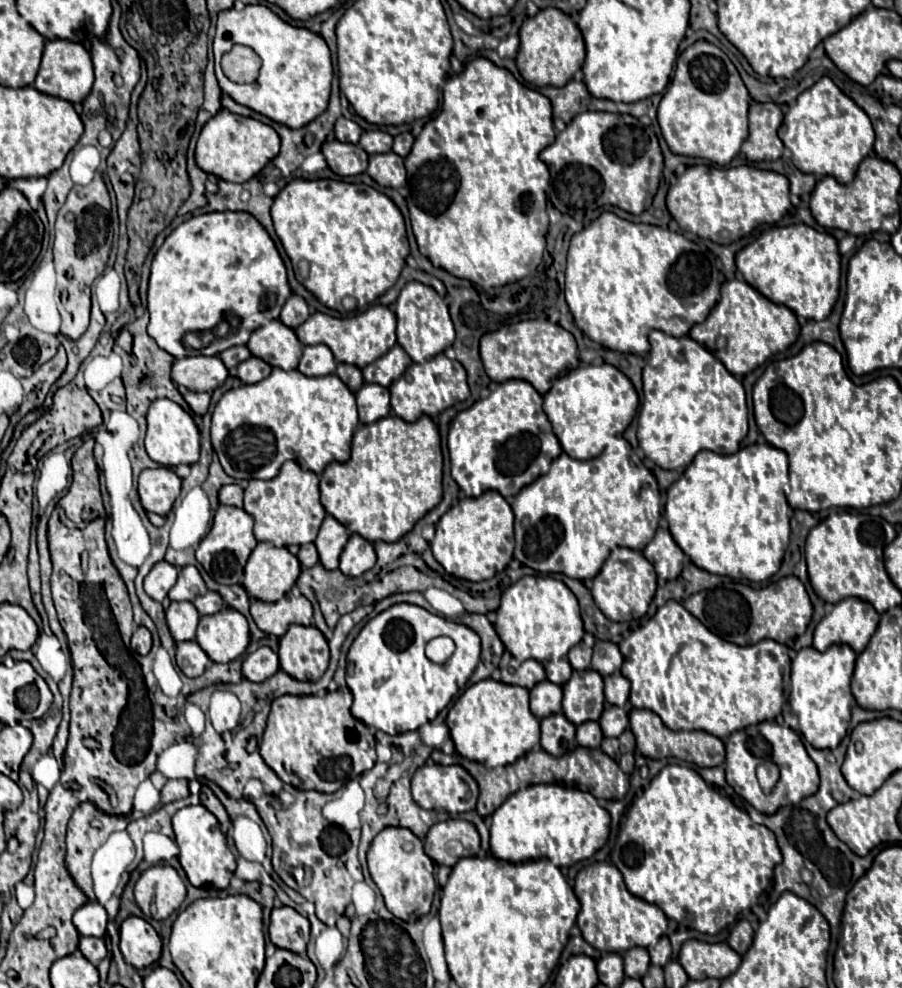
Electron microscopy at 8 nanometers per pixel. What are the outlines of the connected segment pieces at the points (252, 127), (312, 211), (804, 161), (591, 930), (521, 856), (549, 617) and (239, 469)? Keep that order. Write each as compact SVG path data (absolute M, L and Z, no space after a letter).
M220 109L218 117L212 117L204 127L196 143L196 163L206 173L212 173L224 181L244 183L252 179L258 171L266 167L280 151L280 137L278 133L252 117L242 117L230 113L228 109Z
M294 179L274 197L272 219L276 235L292 259L296 279L308 291L312 291L320 303L336 311L344 311L344 297L354 297L358 309L364 309L376 301L396 283L410 253L400 209L390 197L364 183L346 183L336 179Z
M822 77L818 83L796 97L796 101L786 111L778 135L792 151L792 163L802 173L812 173L816 177L834 175L838 183L844 185L852 183L860 161L872 153L874 145L870 117L848 95L844 95L830 77Z
M596 861L588 867L580 869L574 885L576 897L580 901L578 927L582 937L600 951L624 953L632 947L648 947L658 941L668 927L668 919L658 905L652 905L640 897L634 897L622 879L622 873L616 865L609 862Z
M540 783L510 795L492 815L490 847L494 857L520 863L528 859L550 859L558 867L570 867L592 857L608 839L610 813L586 791Z
M526 575L512 583L502 593L502 603L498 607L496 633L500 635L504 647L518 659L536 659L540 663L566 657L568 651L582 641L584 627L580 619L576 595L562 585L560 579L544 575Z
M274 367L266 379L222 395L212 413L212 445L224 471L234 479L272 479L288 459L320 475L328 463L350 459L350 441L358 423L356 397L338 375L306 377L298 369L284 371Z

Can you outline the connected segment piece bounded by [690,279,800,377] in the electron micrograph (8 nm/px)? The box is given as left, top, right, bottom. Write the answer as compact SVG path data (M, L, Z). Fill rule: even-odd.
M730 279L722 285L722 297L710 311L706 321L692 327L690 337L704 345L714 357L718 357L730 373L744 377L748 371L762 365L770 355L784 351L796 341L800 325L796 315L786 305L776 305L746 281Z

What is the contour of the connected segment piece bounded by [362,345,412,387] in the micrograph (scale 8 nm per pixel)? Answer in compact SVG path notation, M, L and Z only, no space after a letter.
M396 345L386 355L382 355L380 359L376 359L374 363L370 363L362 369L364 381L388 387L392 381L396 381L404 373L404 369L410 363L412 363L412 359L408 357L408 353L400 345Z

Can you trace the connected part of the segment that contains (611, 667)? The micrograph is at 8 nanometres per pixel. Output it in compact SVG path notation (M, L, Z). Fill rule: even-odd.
M596 641L592 669L598 671L600 675L612 675L614 671L620 671L620 667L622 667L622 653L618 645L612 641Z

